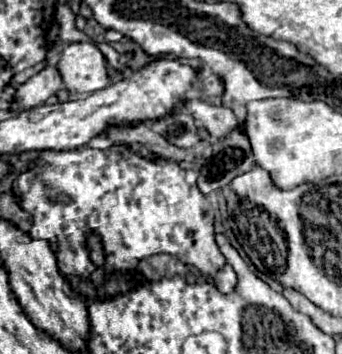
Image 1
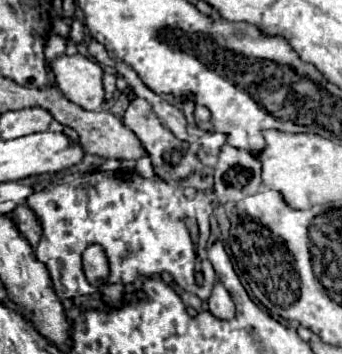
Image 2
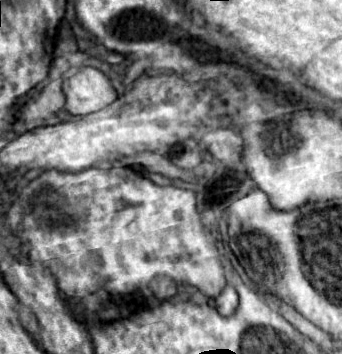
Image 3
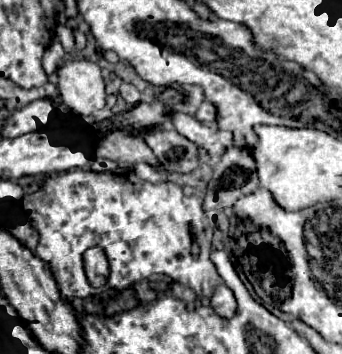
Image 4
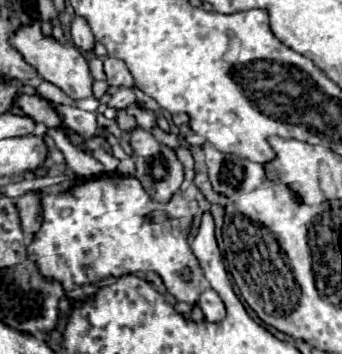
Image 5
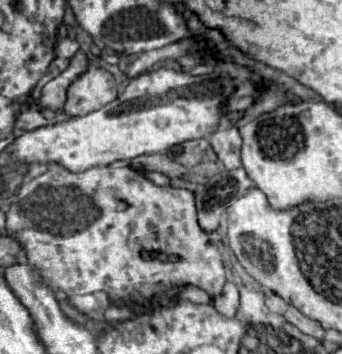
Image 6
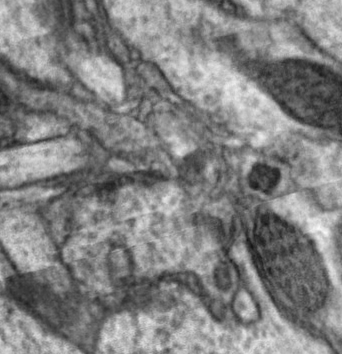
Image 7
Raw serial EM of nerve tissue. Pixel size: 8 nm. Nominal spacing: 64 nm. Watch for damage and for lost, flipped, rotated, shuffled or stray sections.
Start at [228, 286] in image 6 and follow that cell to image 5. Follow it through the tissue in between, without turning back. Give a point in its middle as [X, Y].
[214, 310]

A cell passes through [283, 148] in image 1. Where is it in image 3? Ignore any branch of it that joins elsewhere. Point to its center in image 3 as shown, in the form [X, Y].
[324, 165]

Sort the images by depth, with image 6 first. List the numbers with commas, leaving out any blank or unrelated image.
6, 3, 1, 4, 2, 7, 5

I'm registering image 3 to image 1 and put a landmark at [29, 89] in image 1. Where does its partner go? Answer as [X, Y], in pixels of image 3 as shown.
[31, 110]

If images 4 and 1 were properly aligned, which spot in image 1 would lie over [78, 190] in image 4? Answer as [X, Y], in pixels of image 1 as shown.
[77, 168]

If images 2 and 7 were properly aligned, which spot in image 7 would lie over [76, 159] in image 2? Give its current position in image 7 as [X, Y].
[100, 160]

